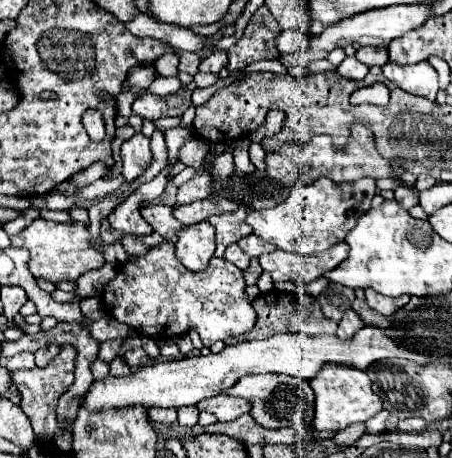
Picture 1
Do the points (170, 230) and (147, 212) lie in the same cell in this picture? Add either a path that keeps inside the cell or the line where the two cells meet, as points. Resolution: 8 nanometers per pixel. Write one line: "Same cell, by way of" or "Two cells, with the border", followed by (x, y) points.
Same cell, by way of (153, 221)

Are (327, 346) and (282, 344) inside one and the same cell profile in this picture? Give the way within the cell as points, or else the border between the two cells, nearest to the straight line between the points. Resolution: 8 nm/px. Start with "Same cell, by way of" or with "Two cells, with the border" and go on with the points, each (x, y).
Same cell, by way of (305, 345)

